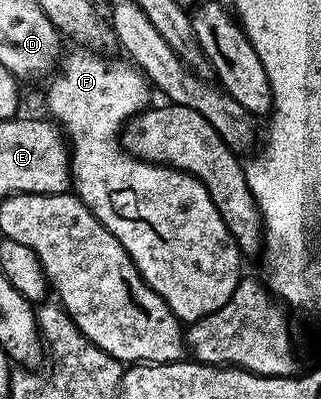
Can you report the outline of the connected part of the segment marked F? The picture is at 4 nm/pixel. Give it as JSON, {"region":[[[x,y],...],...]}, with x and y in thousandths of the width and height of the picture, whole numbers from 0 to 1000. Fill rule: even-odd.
{"region":[[[231,115],[221,123],[221,130],[215,123],[190,143],[187,168],[153,193],[159,201],[143,221],[143,271],[156,278],[146,281],[153,298],[193,323],[224,383],[227,479],[346,586],[374,602],[449,707],[523,762],[548,797],[564,807],[601,807],[685,777],[738,722],[760,642],[710,566],[698,566],[698,546],[685,546],[685,526],[673,526],[642,469],[583,431],[558,431],[511,411],[467,411],[427,391],[408,391],[364,348],[343,351],[324,323],[290,321],[231,293],[240,271],[255,281],[277,271],[318,281],[333,271],[343,278],[346,316],[358,326],[377,326],[405,293],[452,281],[470,258],[467,203],[402,148],[327,150],[318,143],[327,138],[277,120]]]}

